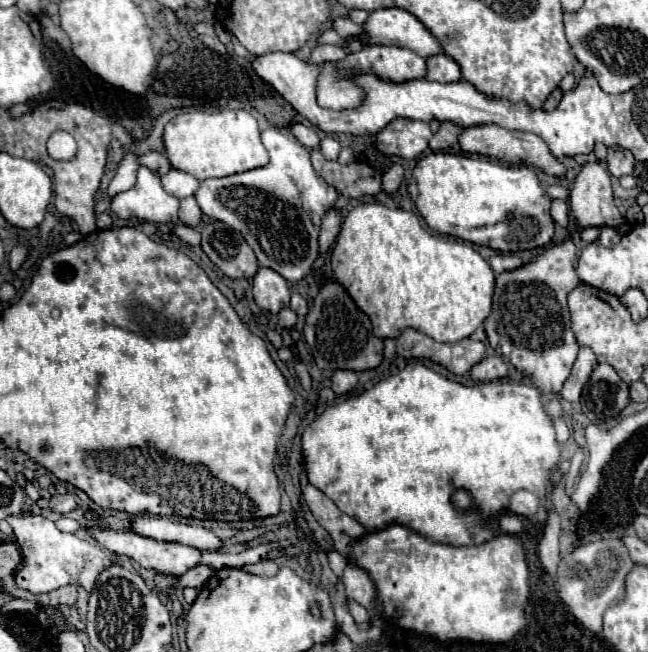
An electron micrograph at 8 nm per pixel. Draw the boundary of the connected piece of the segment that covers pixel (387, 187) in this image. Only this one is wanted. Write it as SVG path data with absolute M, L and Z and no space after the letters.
M392 165L384 175L382 175L382 191L384 193L394 193L400 183L402 183L402 177L404 177L404 169L402 165Z

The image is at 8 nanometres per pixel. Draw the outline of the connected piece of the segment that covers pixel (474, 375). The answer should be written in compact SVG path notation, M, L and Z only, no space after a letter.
M486 357L482 359L478 365L472 367L470 371L470 379L474 381L494 381L494 379L502 379L506 377L508 369L506 369L506 363L502 357Z

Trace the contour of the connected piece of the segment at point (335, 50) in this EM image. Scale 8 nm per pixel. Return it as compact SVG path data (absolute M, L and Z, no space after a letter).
M318 45L316 49L312 49L310 57L306 59L308 63L324 63L324 61L340 61L348 55L348 51L344 51L342 47L336 45Z

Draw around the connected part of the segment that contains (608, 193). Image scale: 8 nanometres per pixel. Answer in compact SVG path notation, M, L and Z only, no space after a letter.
M598 161L582 165L570 193L570 209L580 227L607 225L616 229L626 221L614 205L610 173Z

